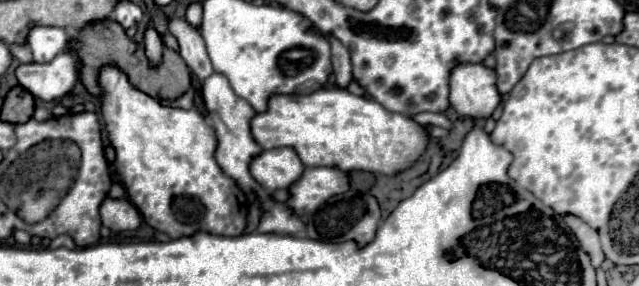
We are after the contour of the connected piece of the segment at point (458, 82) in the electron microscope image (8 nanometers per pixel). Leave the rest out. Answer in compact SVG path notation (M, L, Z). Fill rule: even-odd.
M484 64L456 66L450 74L450 104L460 116L486 120L500 104L496 72Z

